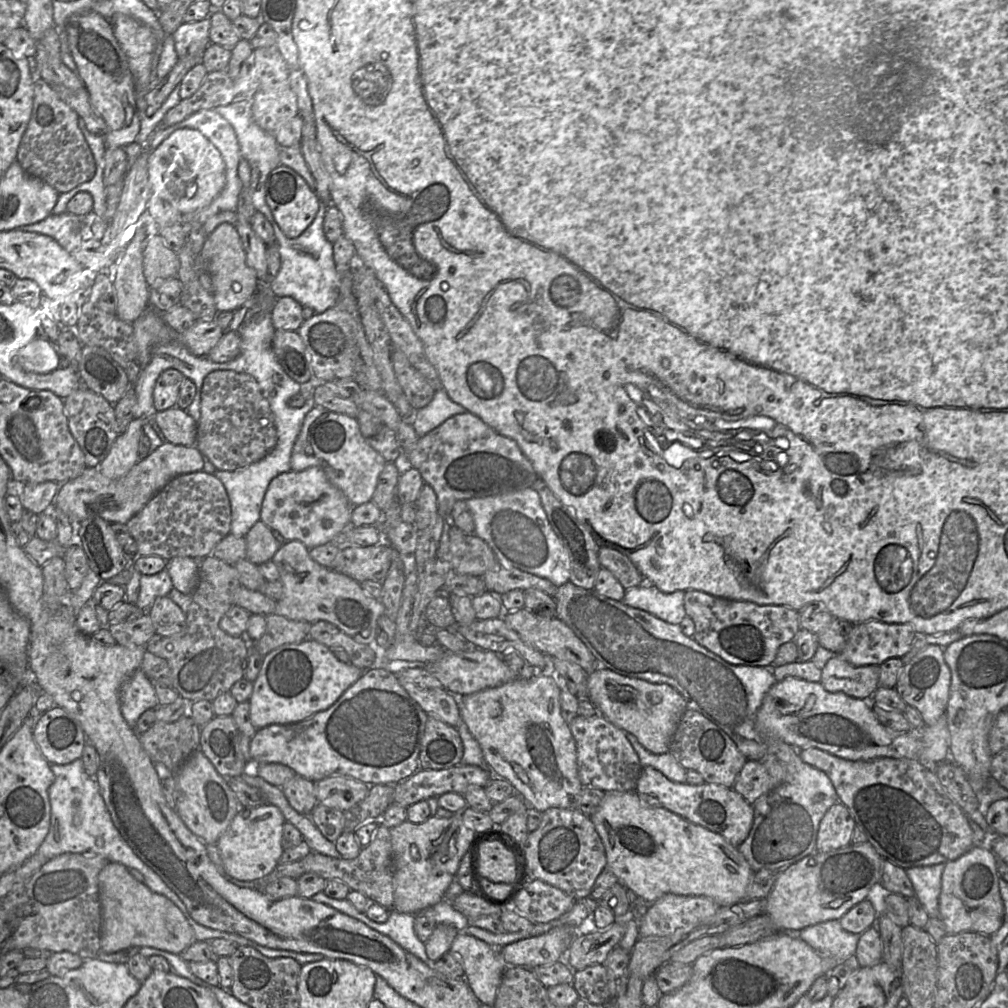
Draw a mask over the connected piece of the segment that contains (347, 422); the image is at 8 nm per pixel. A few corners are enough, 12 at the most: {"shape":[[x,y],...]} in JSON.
{"shape":[[315,405],[291,469],[321,467],[353,506],[386,459],[355,417]]}

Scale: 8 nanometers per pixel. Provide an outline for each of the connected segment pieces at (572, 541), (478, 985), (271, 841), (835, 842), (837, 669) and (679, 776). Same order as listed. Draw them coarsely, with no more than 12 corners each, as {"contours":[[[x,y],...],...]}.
{"contours":[[[542,479],[548,521],[568,552],[569,582],[594,588],[600,546]],[[459,933],[449,952],[478,1000],[494,1006],[500,949]],[[241,807],[215,843],[226,872],[256,881],[279,864],[283,814]],[[838,801],[820,821],[815,852],[850,845],[855,827]],[[834,655],[821,669],[828,692],[871,700],[879,665]],[[625,732],[643,767],[651,766],[668,779],[686,782],[686,769],[669,751],[653,754],[636,736]]]}

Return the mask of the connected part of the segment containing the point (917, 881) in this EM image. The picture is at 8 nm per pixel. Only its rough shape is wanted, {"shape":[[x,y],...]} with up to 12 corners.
{"shape":[[945,863],[905,869],[929,918],[939,918]]}

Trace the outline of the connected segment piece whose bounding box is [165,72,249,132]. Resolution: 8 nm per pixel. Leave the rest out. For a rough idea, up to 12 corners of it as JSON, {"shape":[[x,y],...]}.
{"shape":[[227,72],[208,73],[200,89],[165,116],[173,131],[201,111],[238,98]]}

